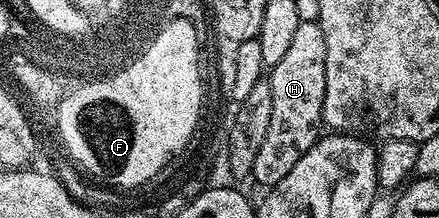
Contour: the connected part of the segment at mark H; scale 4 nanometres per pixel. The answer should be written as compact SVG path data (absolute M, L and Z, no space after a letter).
M301 22L295 30L291 47L274 68L268 69L267 77L272 97L271 124L256 155L251 176L264 186L272 186L287 178L295 162L315 146L323 132L321 115L327 86L327 41L323 39L320 24Z

